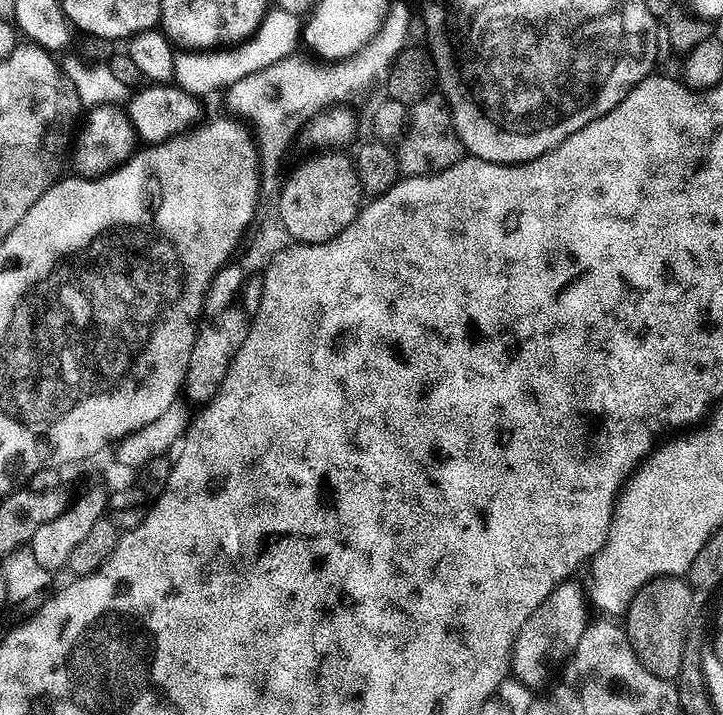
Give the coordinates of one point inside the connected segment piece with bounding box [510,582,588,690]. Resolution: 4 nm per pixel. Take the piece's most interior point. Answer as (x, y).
(553, 629)

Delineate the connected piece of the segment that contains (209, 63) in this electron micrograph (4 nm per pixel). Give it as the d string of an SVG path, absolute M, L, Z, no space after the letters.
M275 6L260 19L255 32L247 40L231 46L221 46L215 50L180 50L172 57L174 62L174 80L185 92L197 98L205 98L211 92L223 93L234 82L258 70L266 70L266 66L274 66L274 62L293 55L294 40L299 39L302 20L297 13L287 12Z

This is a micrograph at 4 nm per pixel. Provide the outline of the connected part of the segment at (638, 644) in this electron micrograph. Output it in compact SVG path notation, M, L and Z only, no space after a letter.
M658 576L651 580L630 602L622 624L628 634L628 640L634 646L634 654L654 674L663 680L675 681L682 666L682 654L686 647L684 641L684 623L688 620L688 611L692 608L693 589L687 579L678 576Z

